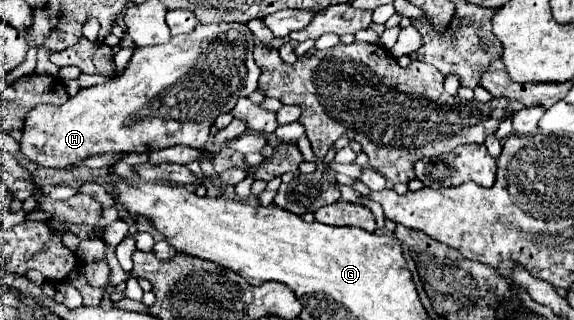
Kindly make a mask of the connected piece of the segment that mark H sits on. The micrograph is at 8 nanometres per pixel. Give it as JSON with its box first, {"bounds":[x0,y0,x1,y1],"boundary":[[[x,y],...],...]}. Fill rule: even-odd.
{"bounds":[21,22,261,168],"boundary":[[[229,22],[229,24],[197,24],[193,32],[189,34],[179,34],[179,36],[173,36],[171,42],[167,44],[159,44],[159,46],[145,46],[145,48],[135,48],[131,60],[129,60],[129,66],[115,78],[107,80],[105,84],[101,86],[91,86],[91,88],[81,88],[73,98],[69,98],[65,104],[61,106],[51,106],[51,104],[41,104],[41,106],[35,106],[27,120],[25,120],[25,128],[23,128],[23,138],[21,138],[21,150],[23,154],[27,154],[29,160],[33,160],[35,164],[39,166],[47,166],[47,168],[69,168],[69,166],[79,166],[83,164],[83,160],[95,156],[95,154],[105,154],[105,152],[119,152],[119,154],[131,154],[131,152],[155,152],[155,150],[161,150],[161,148],[169,148],[169,146],[191,146],[195,150],[205,150],[207,142],[209,142],[209,136],[211,136],[211,126],[215,122],[215,118],[219,114],[225,114],[225,112],[231,112],[237,104],[237,100],[241,96],[249,96],[251,92],[257,90],[257,80],[261,76],[261,70],[259,66],[255,64],[253,60],[253,50],[255,50],[255,40],[253,42],[247,42],[247,40],[235,40],[231,42],[227,38],[227,32],[247,32],[251,38],[253,38],[253,32],[249,28],[243,28],[243,24],[239,22]]]}

